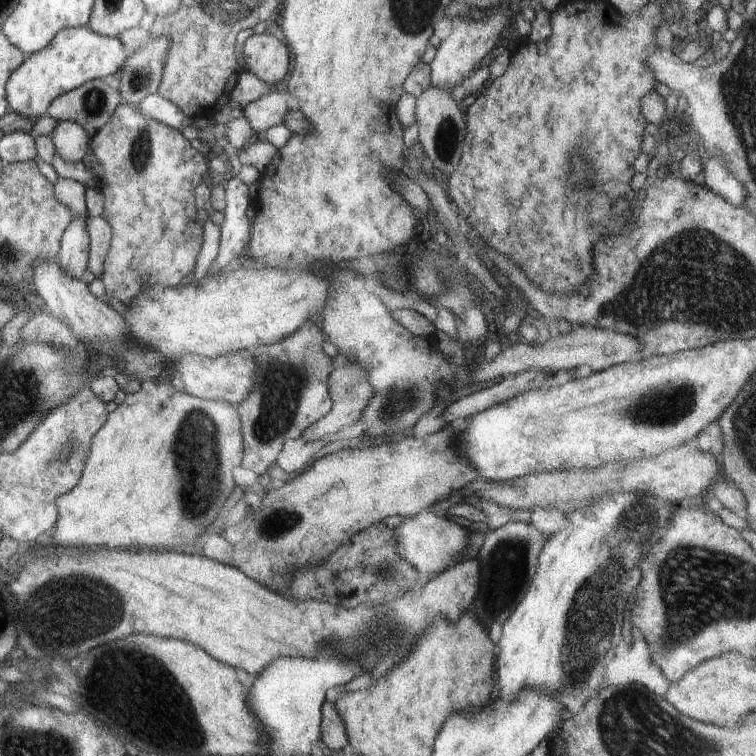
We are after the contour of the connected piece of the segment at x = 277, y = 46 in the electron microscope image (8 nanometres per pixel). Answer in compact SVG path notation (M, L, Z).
M267 32L253 34L244 44L244 60L249 74L268 82L270 86L282 82L290 70L290 49Z

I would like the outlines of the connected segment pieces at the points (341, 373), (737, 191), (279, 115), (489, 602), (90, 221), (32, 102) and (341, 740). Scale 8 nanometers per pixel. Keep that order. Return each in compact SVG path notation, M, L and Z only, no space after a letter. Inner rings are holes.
M350 361L344 368L334 369L327 378L327 387L332 401L331 409L325 417L311 424L304 432L302 438L311 443L319 441L328 435L334 435L350 425L359 425L362 411L373 395L368 373L360 363Z
M704 155L707 164L704 165L705 186L718 197L735 207L745 204L743 184L721 163L717 157Z
M275 91L255 102L250 102L243 112L254 133L267 132L273 126L283 123L285 114L294 105L290 93Z
M514 521L490 530L478 551L481 583L472 610L479 622L489 630L494 622L504 624L523 599L532 579L536 576L538 559L547 538L532 523Z
M87 217L86 230L89 237L87 270L99 279L102 276L106 254L111 242L111 227L103 217Z
M88 26L64 28L44 50L26 57L20 68L12 72L12 84L8 84L7 95L10 109L16 114L39 119L47 115L48 106L58 96L78 88L84 82L105 79L110 74L120 72L126 60L126 52L116 36L101 36Z
M325 701L321 708L321 739L330 751L342 751L349 743L347 728L341 719L335 703Z

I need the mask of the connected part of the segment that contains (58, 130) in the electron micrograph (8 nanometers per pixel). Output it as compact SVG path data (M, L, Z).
M58 120L50 138L55 147L55 154L64 158L66 162L76 164L80 160L86 160L91 137L78 122Z

